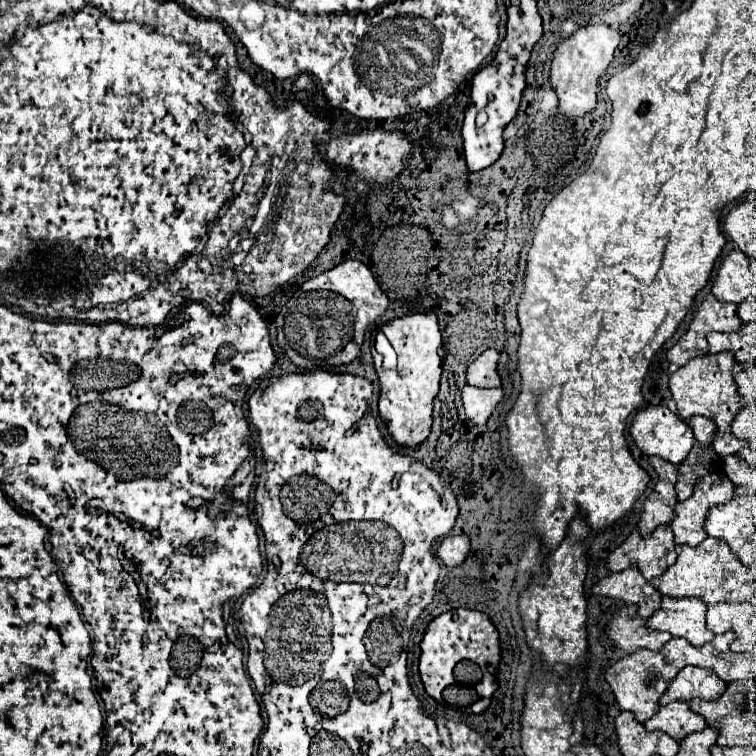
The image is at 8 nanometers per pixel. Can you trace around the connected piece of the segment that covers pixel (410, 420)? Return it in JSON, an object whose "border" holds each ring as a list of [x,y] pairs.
{"border":[[[414,312],[408,316],[394,318],[380,326],[398,354],[398,366],[394,370],[381,367],[382,356],[376,351],[374,337],[371,352],[374,367],[380,378],[380,416],[388,426],[392,438],[402,446],[418,446],[430,434],[432,426],[432,402],[440,388],[442,374],[442,334],[438,328],[438,316],[434,312]]]}

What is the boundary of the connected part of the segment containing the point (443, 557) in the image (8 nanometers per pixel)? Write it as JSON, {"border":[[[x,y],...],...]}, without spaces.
{"border":[[[466,534],[460,536],[446,536],[440,546],[436,548],[436,556],[442,564],[454,568],[460,566],[470,552],[470,538]]]}

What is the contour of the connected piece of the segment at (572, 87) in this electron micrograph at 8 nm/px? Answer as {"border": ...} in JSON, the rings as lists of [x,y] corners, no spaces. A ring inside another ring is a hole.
{"border":[[[604,24],[584,26],[576,30],[570,38],[562,40],[554,52],[550,66],[550,84],[558,94],[558,112],[568,118],[580,118],[596,108],[598,78],[606,72],[612,62],[612,54],[620,42],[620,32]]]}

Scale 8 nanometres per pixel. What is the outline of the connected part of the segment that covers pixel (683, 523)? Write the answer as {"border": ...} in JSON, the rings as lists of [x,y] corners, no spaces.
{"border":[[[712,472],[704,478],[700,478],[694,486],[694,494],[676,504],[674,520],[670,522],[670,528],[674,532],[676,544],[688,544],[698,546],[706,534],[704,534],[704,518],[706,512],[714,504],[722,504],[734,498],[734,484],[728,480],[724,472]]]}

